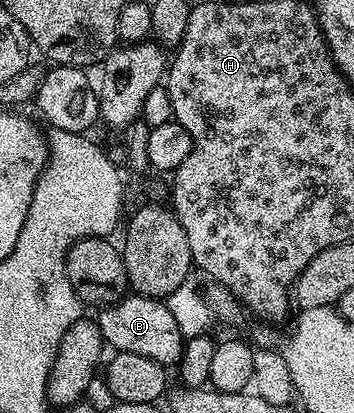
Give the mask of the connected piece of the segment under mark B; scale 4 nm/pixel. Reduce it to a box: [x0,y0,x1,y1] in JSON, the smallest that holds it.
[95,295,183,367]

